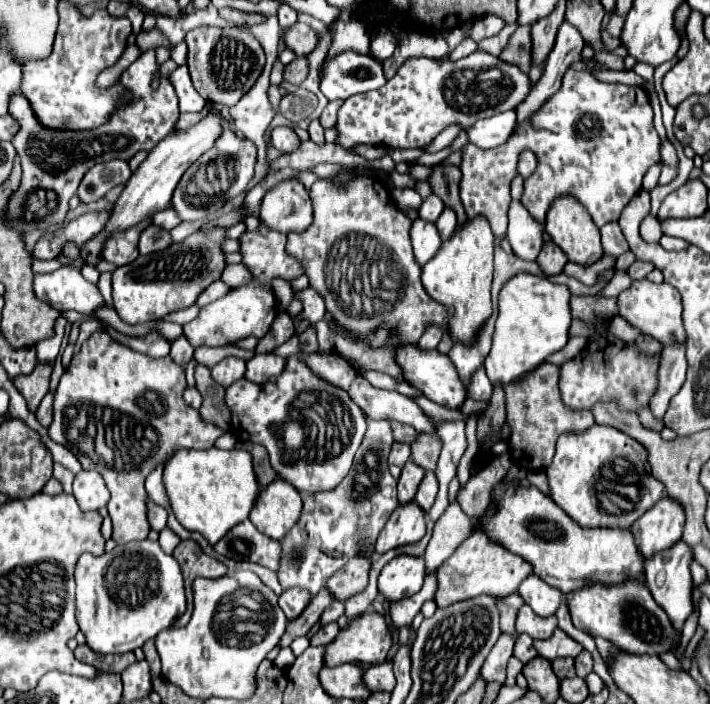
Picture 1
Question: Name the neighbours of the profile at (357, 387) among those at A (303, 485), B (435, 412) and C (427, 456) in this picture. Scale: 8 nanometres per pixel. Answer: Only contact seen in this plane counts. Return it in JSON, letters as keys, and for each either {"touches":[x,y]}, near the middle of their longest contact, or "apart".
{"A":{"touches":[356,403]},"B":{"touches":[420,408]},"C":{"touches":[427,432]}}

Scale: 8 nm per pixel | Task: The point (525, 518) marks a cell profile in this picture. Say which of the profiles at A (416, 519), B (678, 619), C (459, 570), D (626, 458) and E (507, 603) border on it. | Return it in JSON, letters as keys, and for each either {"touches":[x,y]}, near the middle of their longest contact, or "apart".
{"A":"apart","B":{"touches":[643,569]},"C":{"touches":[505,548]},"D":{"touches":[579,523]},"E":"apart"}

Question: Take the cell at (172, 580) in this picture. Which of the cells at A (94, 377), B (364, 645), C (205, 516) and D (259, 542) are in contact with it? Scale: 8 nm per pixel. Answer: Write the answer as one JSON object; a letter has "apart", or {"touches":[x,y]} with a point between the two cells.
{"A":{"touches":[131,541]},"B":"apart","C":"apart","D":"apart"}

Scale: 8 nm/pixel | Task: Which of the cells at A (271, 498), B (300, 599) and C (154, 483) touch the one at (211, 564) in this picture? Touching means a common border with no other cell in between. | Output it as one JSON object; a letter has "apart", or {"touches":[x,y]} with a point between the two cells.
{"A":"apart","B":"apart","C":"apart"}

